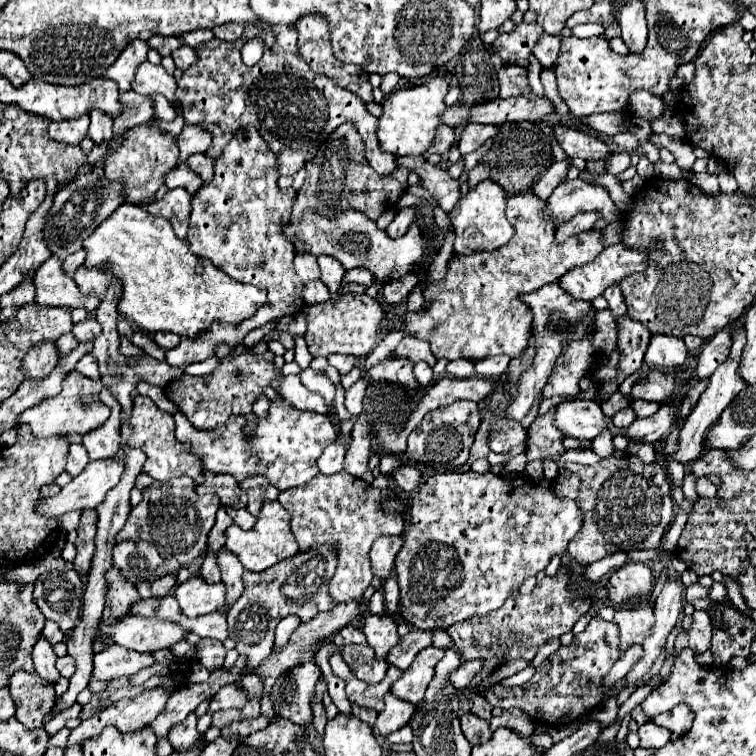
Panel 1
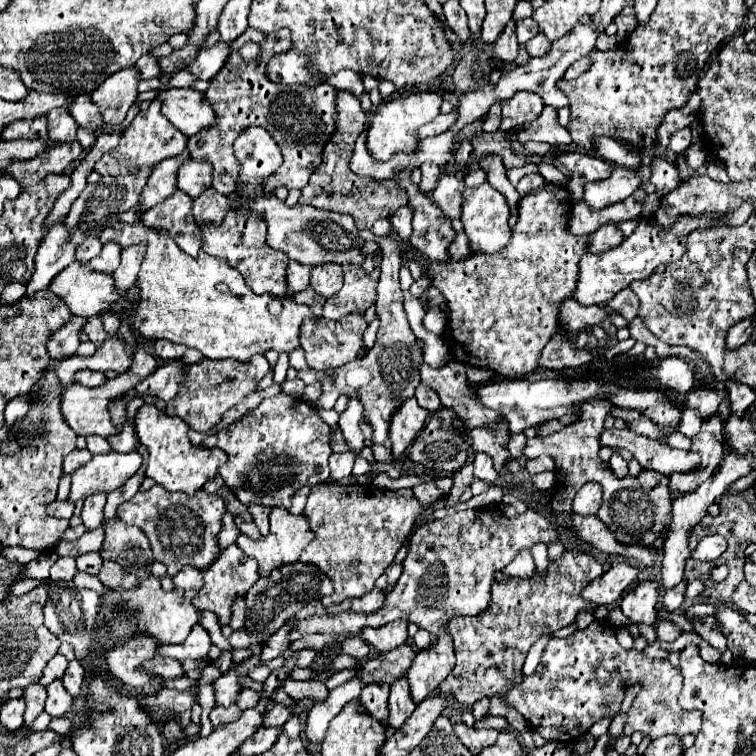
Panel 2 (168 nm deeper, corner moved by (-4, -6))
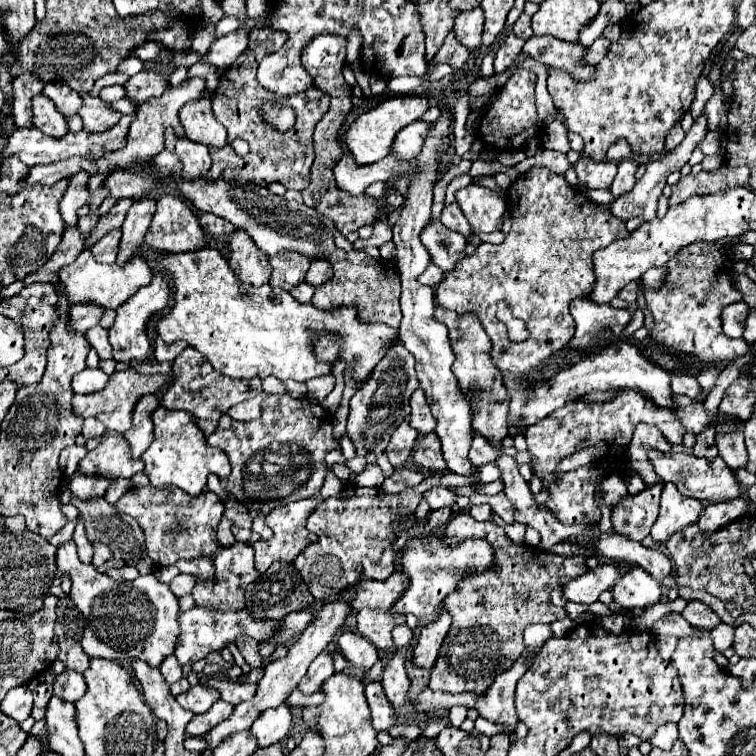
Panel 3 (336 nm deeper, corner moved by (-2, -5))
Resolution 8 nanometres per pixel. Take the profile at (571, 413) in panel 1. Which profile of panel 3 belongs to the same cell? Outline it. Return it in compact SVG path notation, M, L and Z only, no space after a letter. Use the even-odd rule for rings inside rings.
M650 450L648 458L656 470L656 474L664 480L664 482L672 482L678 486L678 490L686 496L698 498L698 500L708 500L708 502L726 502L730 498L738 498L740 496L740 482L736 480L736 476L730 472L730 468L726 466L726 462L716 456L716 458L696 458L692 454L684 454L684 452L660 452L660 450Z

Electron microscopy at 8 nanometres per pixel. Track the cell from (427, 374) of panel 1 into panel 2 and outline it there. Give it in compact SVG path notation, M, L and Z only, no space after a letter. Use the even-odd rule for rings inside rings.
M420 383L418 389L416 389L416 401L418 401L422 407L426 407L428 413L436 413L436 411L442 407L436 391L432 391L432 389L430 389L428 385L424 385L424 383Z

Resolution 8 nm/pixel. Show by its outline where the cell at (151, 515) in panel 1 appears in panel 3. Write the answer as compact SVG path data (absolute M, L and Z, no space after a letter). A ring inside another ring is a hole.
M172 486L130 488L128 494L124 494L118 500L116 508L132 516L144 530L146 552L156 566L170 566L176 564L176 560L180 558L192 560L202 556L214 556L220 548L216 538L216 528L222 518L224 504L210 490L204 490L198 496L190 496L184 490Z

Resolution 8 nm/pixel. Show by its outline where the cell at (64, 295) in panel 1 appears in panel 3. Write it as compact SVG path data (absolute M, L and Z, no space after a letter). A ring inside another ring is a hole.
M82 250L72 264L60 268L58 276L60 276L60 290L68 298L70 304L96 302L96 304L100 304L104 308L112 308L112 310L116 310L122 302L126 302L126 298L130 298L130 294L134 294L134 290L138 290L140 286L146 286L146 282L152 280L152 272L142 258L134 258L134 262L130 262L130 266L120 268L116 264L108 266L108 264L96 262L90 250Z

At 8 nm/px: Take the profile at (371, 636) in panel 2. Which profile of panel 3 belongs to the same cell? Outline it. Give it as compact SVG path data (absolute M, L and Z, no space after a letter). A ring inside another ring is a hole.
M360 610L358 612L358 632L369 639L378 650L392 650L394 640L391 632L397 625L406 623L406 616L382 610ZM362 624L362 628L360 628Z

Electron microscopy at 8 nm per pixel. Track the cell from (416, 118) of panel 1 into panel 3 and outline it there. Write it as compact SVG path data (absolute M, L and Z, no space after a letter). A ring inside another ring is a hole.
M404 94L404 96L388 98L388 100L380 102L376 108L360 114L360 116L352 122L352 126L348 128L348 132L342 136L344 142L346 142L346 148L350 150L350 154L354 156L354 160L356 160L358 164L378 162L378 160L382 160L384 156L388 156L396 134L398 134L404 126L408 126L410 122L420 120L422 114L424 114L428 108L430 108L428 98L418 96L418 94Z

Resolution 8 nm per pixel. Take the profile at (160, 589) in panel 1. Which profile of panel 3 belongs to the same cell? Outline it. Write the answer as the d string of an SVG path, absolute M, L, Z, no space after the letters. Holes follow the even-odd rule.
M196 558L196 560L178 560L176 568L184 574L192 574L200 580L210 580L214 574L212 558Z

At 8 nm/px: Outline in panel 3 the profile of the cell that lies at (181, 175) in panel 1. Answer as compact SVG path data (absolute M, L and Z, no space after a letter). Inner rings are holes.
M172 130L166 132L166 150L174 152L182 162L180 178L202 178L206 170L210 170L210 154L208 148L184 138L178 138Z

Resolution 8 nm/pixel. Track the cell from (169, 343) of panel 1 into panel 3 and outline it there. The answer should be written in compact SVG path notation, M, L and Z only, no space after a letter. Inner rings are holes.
M156 338L156 342L154 342L154 356L156 356L158 362L168 362L168 360L174 360L186 346L188 344L182 342L182 340L172 342L172 344L166 344L160 338Z

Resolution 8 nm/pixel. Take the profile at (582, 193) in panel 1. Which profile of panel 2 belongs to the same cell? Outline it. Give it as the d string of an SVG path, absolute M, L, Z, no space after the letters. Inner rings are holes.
M616 167L612 177L584 185L584 199L592 209L604 209L608 205L624 201L640 185L642 185L642 179L634 169Z

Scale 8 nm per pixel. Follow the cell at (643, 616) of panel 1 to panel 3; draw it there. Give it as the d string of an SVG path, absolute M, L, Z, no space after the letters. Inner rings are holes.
M632 568L618 580L618 586L614 586L612 594L614 602L626 610L648 608L660 602L662 582L652 578L652 574L642 568Z

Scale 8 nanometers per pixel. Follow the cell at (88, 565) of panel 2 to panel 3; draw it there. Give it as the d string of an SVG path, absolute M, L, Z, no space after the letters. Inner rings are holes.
M94 544L94 558L92 558L92 566L98 568L102 566L106 560L110 560L112 554L110 554L110 548L108 546L102 546L102 544Z

